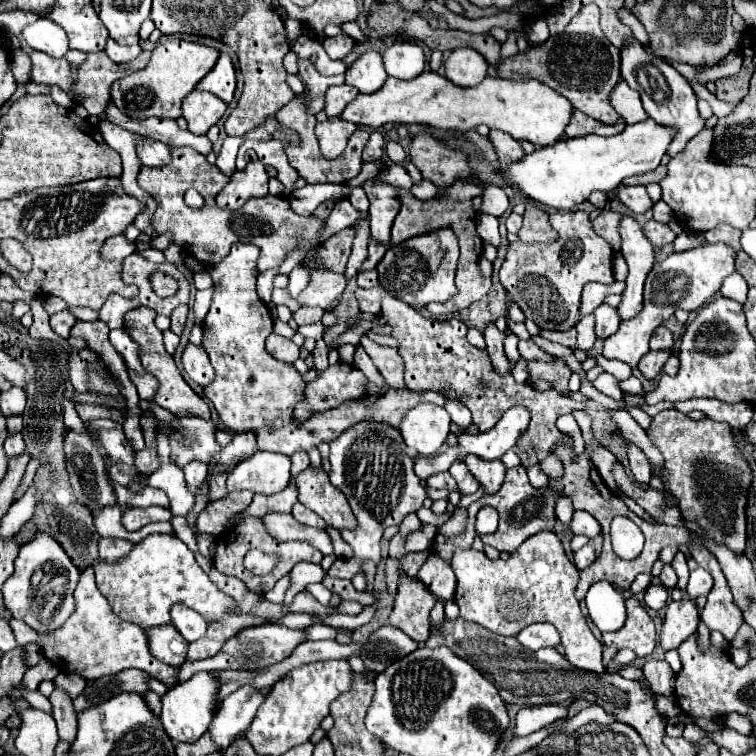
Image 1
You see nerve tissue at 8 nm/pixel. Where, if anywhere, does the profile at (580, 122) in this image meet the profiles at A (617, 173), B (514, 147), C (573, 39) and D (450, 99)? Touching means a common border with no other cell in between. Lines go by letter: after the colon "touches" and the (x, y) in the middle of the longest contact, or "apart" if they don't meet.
A: touches (574, 137)
B: apart
C: touches (595, 119)
D: touches (569, 124)

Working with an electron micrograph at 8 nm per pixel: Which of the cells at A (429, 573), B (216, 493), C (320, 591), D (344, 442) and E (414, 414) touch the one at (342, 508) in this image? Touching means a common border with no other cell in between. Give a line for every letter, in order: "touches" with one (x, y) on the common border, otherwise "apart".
A: apart
B: apart
C: apart
D: touches (347, 502)
E: apart

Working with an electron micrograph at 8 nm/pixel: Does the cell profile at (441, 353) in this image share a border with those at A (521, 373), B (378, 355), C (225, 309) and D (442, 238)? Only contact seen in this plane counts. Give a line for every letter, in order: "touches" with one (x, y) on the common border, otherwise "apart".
A: touches (516, 380)
B: touches (404, 368)
C: touches (427, 391)
D: touches (402, 300)

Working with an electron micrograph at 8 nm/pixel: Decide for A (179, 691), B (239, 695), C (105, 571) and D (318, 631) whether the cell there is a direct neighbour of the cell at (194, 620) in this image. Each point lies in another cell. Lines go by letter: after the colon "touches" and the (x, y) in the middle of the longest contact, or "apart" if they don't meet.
A: apart
B: apart
C: touches (187, 606)
D: apart

